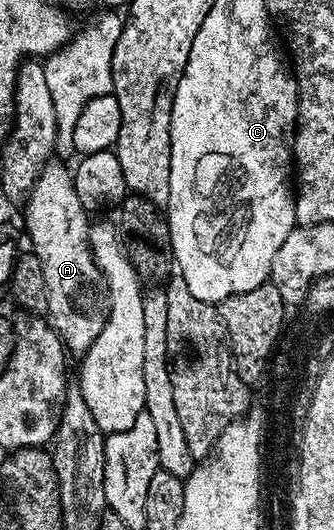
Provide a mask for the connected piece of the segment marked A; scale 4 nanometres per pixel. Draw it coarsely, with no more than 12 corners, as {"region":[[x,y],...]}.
{"region":[[51,161],[26,207],[48,322],[81,357],[106,324],[91,216]]}

